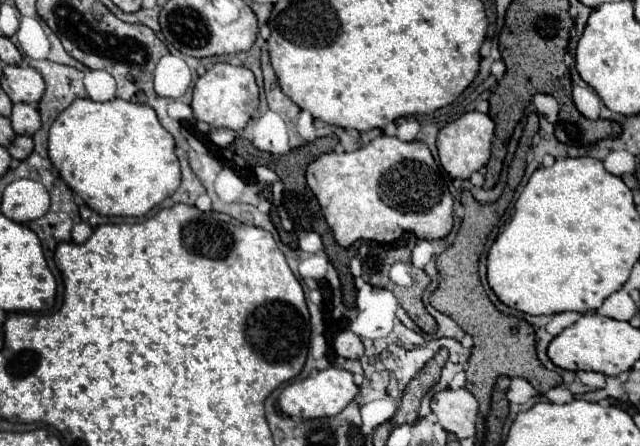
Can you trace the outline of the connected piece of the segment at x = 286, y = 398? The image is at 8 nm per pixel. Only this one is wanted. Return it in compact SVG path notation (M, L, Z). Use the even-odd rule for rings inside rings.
M329 367L323 371L317 371L315 375L309 375L307 379L296 378L288 383L279 395L279 409L289 417L301 417L301 419L317 419L317 417L331 417L343 411L359 393L359 389L353 383L353 375L345 369Z

